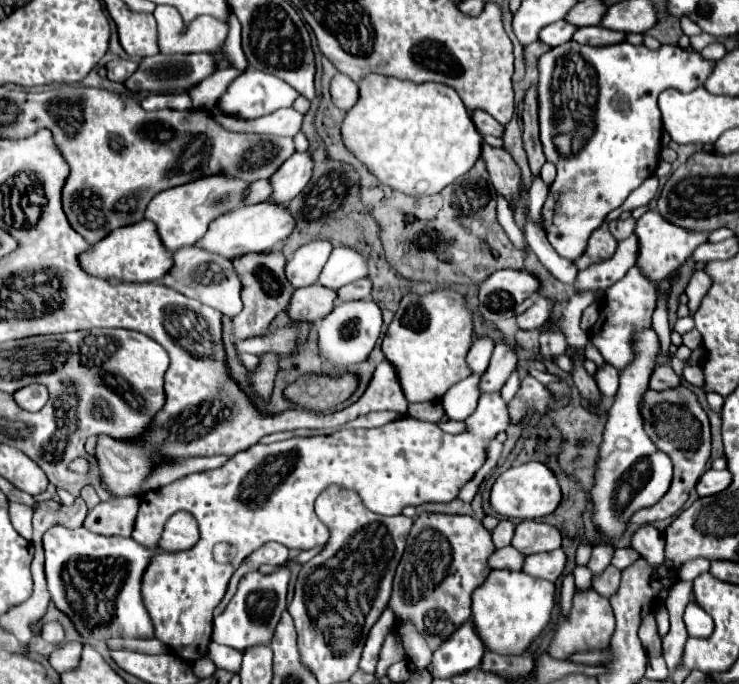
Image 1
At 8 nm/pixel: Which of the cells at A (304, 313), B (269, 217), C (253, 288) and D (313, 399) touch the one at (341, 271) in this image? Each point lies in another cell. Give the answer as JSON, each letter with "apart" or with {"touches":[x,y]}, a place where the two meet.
{"A":{"touches":[325,286]},"B":"apart","C":"apart","D":"apart"}

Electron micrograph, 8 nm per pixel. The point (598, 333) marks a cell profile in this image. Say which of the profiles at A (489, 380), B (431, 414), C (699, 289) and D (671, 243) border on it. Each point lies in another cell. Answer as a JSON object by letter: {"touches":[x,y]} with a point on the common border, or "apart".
{"A":"apart","B":"apart","C":"apart","D":{"touches":[644,274]}}

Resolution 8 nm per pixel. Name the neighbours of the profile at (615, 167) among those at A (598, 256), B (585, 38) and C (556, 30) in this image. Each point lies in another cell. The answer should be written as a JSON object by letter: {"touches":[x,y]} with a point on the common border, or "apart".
{"A":{"touches":[587,241]},"B":{"touches":[596,45]},"C":{"touches":[561,44]}}

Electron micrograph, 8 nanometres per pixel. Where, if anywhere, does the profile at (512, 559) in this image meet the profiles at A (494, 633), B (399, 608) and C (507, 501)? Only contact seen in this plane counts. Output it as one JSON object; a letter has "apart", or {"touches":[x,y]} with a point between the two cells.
{"A":{"touches":[506,569]},"B":{"touches":[489,557]},"C":"apart"}

